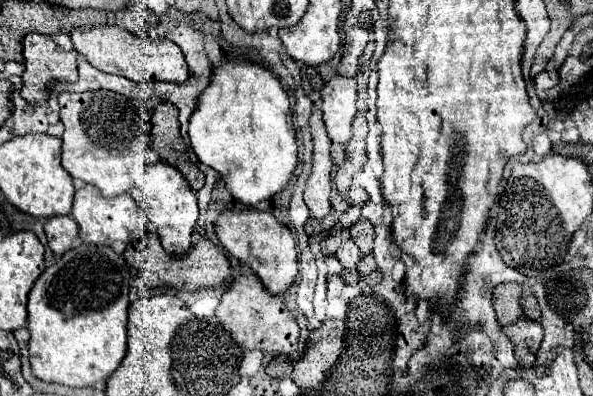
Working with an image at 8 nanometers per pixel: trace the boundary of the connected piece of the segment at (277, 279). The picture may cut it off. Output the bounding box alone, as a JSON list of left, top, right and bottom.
[215,206,297,294]

